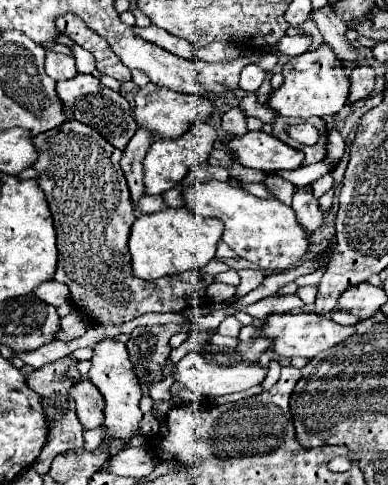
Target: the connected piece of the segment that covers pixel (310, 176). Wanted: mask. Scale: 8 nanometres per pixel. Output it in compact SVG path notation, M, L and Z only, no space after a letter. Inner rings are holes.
M321 161L321 163L309 165L309 167L299 167L299 169L295 169L295 171L279 173L279 175L281 175L283 179L291 181L295 187L303 187L303 185L311 185L311 183L317 181L319 177L327 175L331 169L333 169L333 163L331 163L331 161Z

